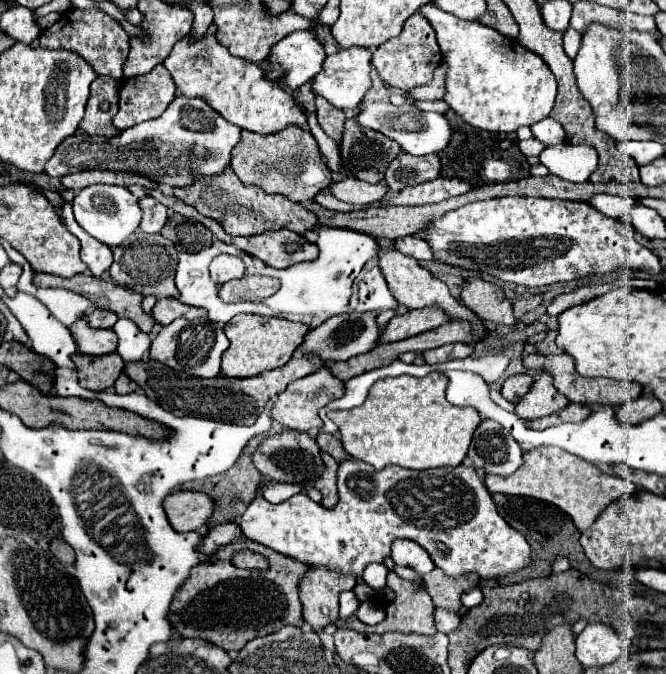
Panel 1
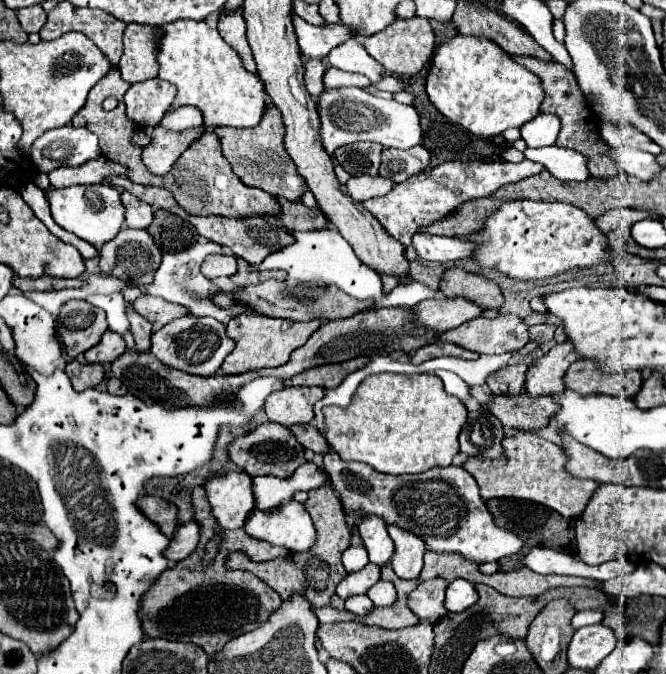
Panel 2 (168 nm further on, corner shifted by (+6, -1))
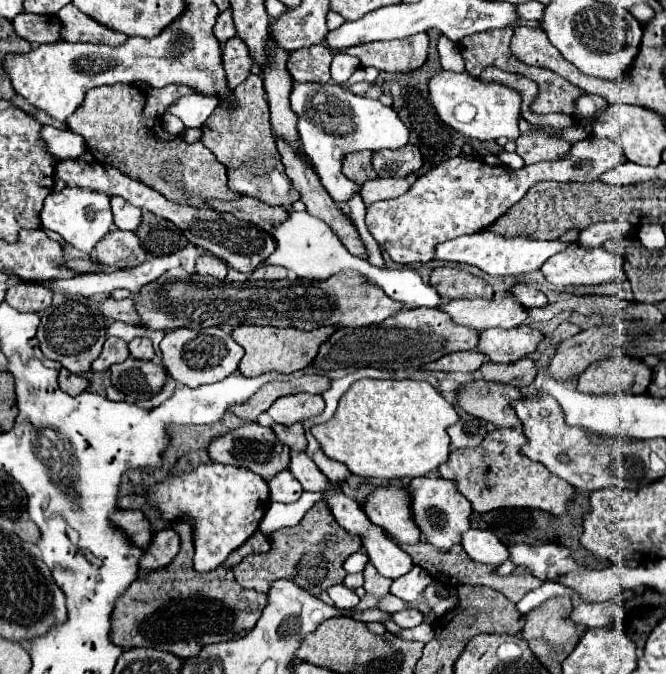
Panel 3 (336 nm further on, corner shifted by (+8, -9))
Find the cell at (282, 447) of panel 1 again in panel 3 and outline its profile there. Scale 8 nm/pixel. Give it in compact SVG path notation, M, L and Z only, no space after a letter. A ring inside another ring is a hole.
M247 422L239 426L237 430L231 430L219 438L213 438L209 442L209 458L221 464L231 464L231 466L243 466L255 474L259 474L263 480L271 480L277 472L285 470L289 466L289 448L283 446L271 428L265 428L257 422Z

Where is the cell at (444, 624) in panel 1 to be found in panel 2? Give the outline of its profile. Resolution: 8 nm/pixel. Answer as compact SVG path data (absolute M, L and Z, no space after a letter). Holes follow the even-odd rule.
M429 580L421 582L413 594L409 594L409 608L423 620L431 620L433 624L445 618L449 612L445 608L445 580Z

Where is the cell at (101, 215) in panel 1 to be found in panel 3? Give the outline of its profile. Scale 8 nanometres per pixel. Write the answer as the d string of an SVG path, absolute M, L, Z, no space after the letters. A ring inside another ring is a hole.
M65 188L61 192L51 192L47 196L47 202L43 204L41 220L43 228L57 232L67 244L73 244L77 250L83 252L91 252L95 244L113 228L109 196L83 188Z

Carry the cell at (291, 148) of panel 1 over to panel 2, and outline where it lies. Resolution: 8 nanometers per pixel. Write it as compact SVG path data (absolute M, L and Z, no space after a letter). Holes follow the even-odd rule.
M269 104L269 110L265 110L265 118L255 128L229 128L219 126L215 128L215 134L221 140L223 156L233 166L233 172L241 178L243 184L261 188L269 194L283 196L291 202L297 202L305 192L305 180L297 172L295 162L289 158L289 152L285 150L285 126L281 120L281 112Z

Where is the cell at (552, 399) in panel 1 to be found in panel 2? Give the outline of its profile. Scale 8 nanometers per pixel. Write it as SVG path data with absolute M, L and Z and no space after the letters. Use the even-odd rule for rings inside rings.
M569 342L553 346L543 358L531 362L525 380L525 392L535 398L561 394L565 390L563 386L565 370L577 358L579 356L573 352L573 346Z

